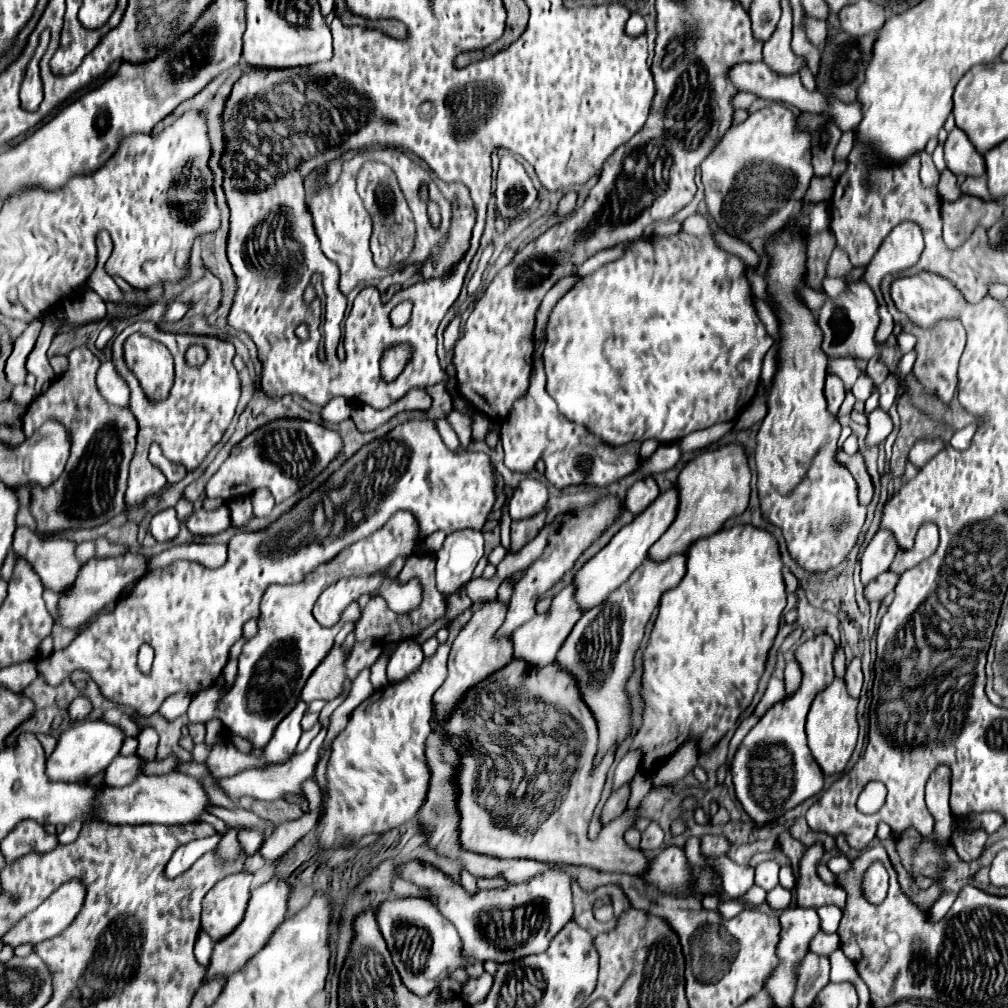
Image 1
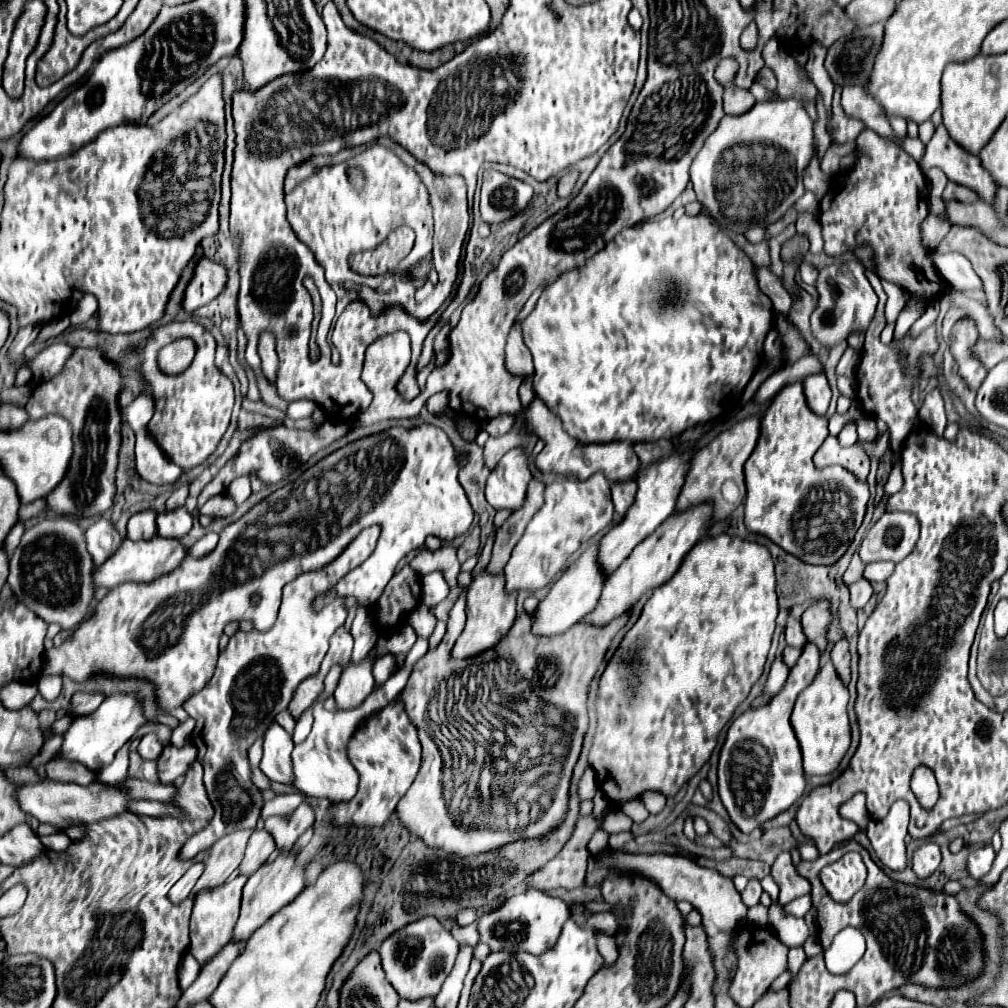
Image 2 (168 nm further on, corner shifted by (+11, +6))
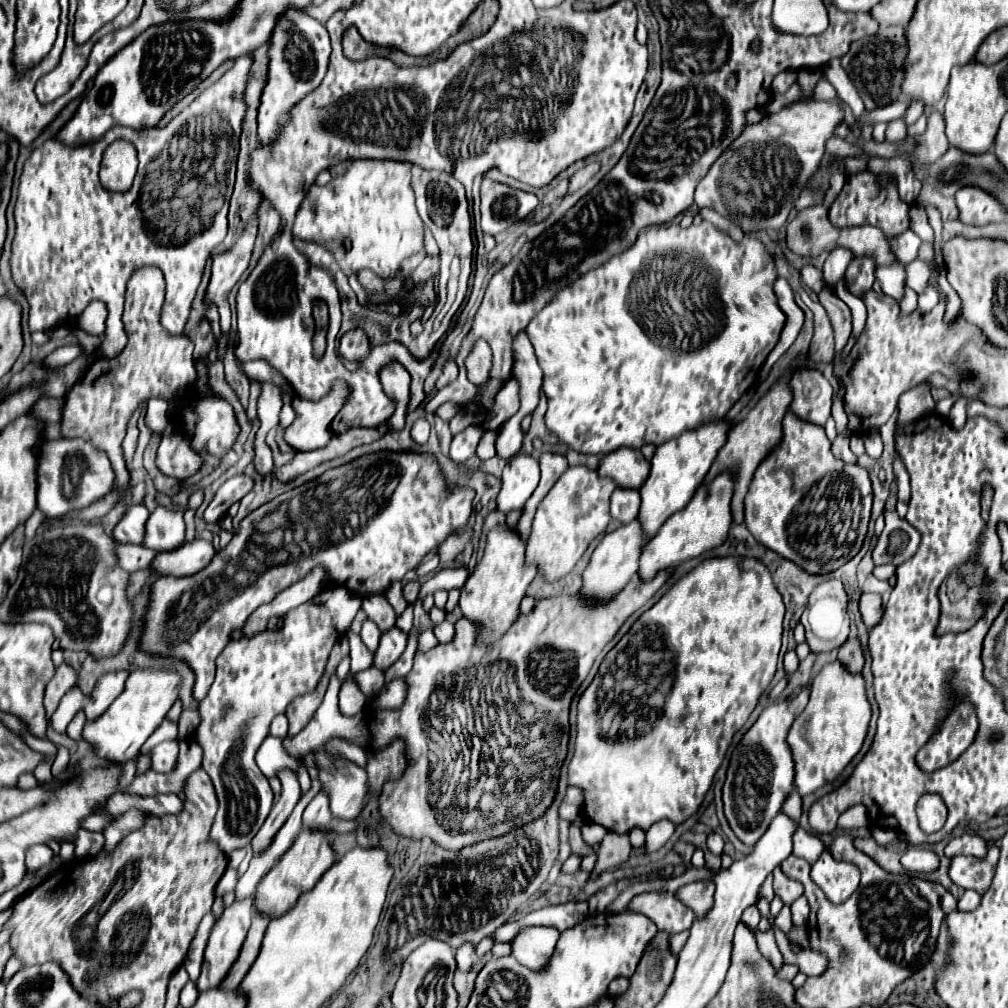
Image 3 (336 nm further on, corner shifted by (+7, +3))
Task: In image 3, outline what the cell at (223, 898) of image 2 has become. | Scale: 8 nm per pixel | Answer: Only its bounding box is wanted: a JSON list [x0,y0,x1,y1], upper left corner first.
[197,897,253,991]

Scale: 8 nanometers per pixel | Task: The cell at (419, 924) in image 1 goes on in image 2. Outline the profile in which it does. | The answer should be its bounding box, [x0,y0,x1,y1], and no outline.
[381,918,459,1000]

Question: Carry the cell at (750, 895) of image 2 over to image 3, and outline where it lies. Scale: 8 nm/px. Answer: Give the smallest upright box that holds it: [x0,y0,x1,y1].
[741,905,761,927]

